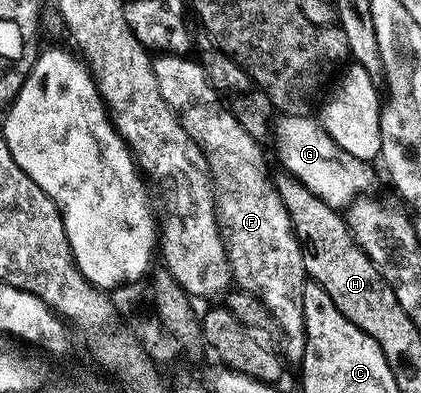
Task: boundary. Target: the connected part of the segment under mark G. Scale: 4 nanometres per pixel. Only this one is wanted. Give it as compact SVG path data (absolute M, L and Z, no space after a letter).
M283 116L278 119L273 130L273 143L279 149L279 162L284 171L294 176L313 196L325 200L340 212L356 199L370 195L371 185L375 182L375 166L369 162L357 160L357 156L349 156L337 143L323 131L314 117Z

